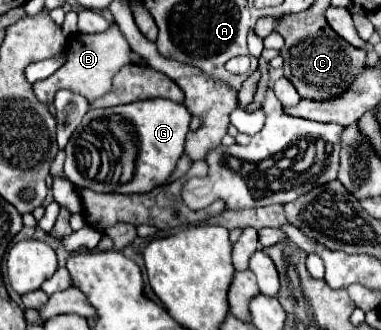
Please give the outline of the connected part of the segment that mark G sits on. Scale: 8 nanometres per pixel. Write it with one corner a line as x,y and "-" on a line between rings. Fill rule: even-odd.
162,97
144,99
144,101
134,101
128,105
118,105
118,115
124,115
124,119
136,127
138,157
136,157
134,177
128,183
116,183
116,185
114,183
100,183
90,175
90,167
86,167
86,163
66,161
64,173
78,189
92,189
96,193
148,193
156,185
162,185
170,177
178,159
182,157
184,139
186,139
188,125
190,125
188,109
182,103
174,103
174,101
168,101

